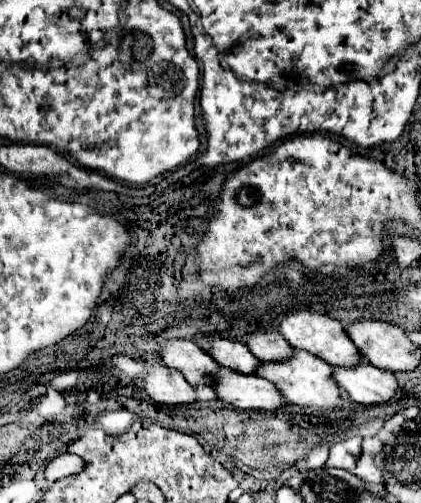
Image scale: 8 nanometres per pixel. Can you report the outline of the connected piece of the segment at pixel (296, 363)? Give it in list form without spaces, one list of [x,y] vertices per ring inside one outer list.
[[[295,350],[293,360],[287,360],[287,364],[261,364],[261,368],[257,368],[257,376],[263,376],[271,380],[273,384],[277,384],[277,388],[281,388],[281,394],[291,404],[299,404],[305,408],[321,410],[321,412],[331,412],[331,410],[343,408],[343,390],[333,380],[333,370],[335,368],[327,364],[325,360],[305,350]]]

